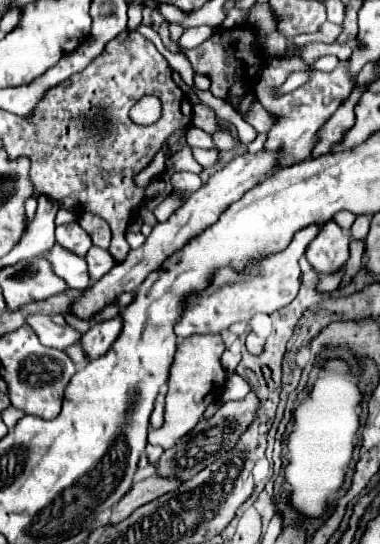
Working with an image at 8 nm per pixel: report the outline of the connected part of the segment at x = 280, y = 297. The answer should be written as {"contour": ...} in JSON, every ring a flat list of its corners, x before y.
{"contour":[[306,227,296,233,296,237,290,241,290,245,272,257,262,259,258,265,250,265,246,273,234,273,232,269,220,269,214,275,212,285,198,293,190,301,190,305,184,309,182,319,176,325,178,337,190,337,194,333,206,335,206,333,222,333,236,321,250,321,256,313,274,313,282,307,286,307,296,295,300,287,300,257,304,255,310,241,318,235,320,227]]}

